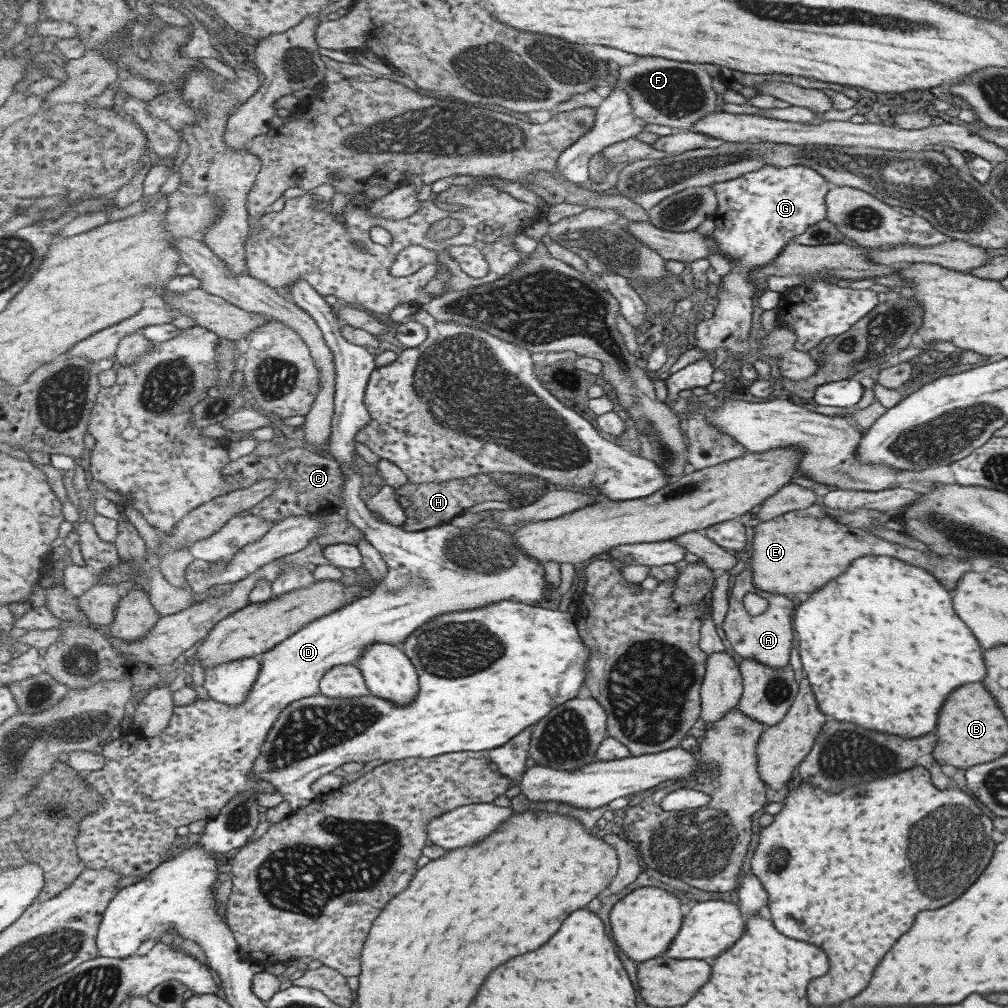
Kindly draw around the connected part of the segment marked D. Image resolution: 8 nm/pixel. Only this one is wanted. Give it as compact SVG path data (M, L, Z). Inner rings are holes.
M298 280L290 292L293 302L307 311L317 322L329 348L333 351L337 372L336 407L329 451L340 464L346 478L346 483L342 486L342 497L348 510L348 521L361 529L366 539L382 554L388 564L387 576L379 582L380 588L376 592L310 622L297 634L290 636L270 651L264 652L260 656L261 674L244 703L230 705L211 698L207 700L198 698L187 706L176 705L175 716L171 718L169 728L165 728L165 732L161 732L155 738L141 736L131 725L126 732L123 732L121 740L110 739L106 742L101 749L107 757L107 764L101 770L83 773L85 781L103 797L98 811L90 812L90 815L83 820L77 838L79 857L83 858L87 869L111 869L122 876L144 876L151 871L156 871L164 862L163 856L169 852L173 844L173 834L179 826L189 826L197 820L216 817L231 799L243 792L279 792L279 789L275 789L271 783L259 781L251 775L254 774L254 762L263 754L267 736L270 735L282 712L295 701L321 693L321 680L333 667L356 664L362 658L363 651L373 647L375 643L389 643L395 646L399 642L403 644L415 631L443 613L480 609L487 604L502 602L502 600L531 604L543 598L547 600L553 598L553 594L547 591L545 570L541 562L523 552L516 544L513 534L498 530L496 526L494 528L479 526L479 529L473 530L471 527L463 529L447 524L419 532L409 532L390 523L379 522L373 516L367 504L359 496L363 486L361 473L351 469L353 462L359 462L355 450L356 436L372 423L365 397L375 369L373 354L365 347L349 342L341 334L340 327L344 323L337 317L336 308L329 306L323 295L317 293L307 280Z

